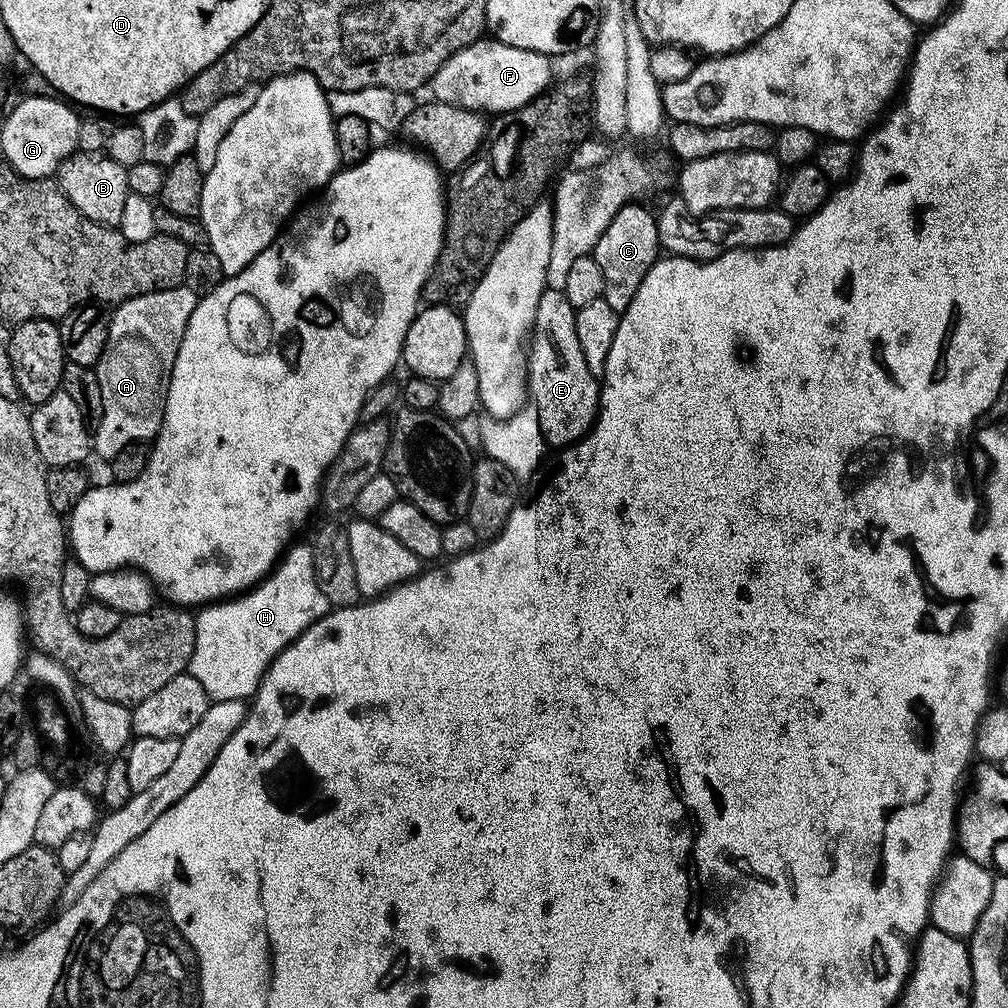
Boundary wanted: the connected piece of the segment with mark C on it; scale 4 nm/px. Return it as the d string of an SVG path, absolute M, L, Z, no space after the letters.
M631 202L622 206L595 246L591 255L602 270L604 283L603 298L612 310L622 313L630 302L634 302L634 294L638 294L638 286L642 286L642 278L656 265L661 255L662 247L659 242L657 217L643 203Z

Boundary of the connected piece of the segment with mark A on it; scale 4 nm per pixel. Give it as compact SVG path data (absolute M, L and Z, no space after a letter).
M180 285L146 295L138 295L111 309L108 317L108 337L99 362L94 365L98 374L98 386L102 386L102 418L95 425L92 447L95 455L110 462L114 454L126 450L126 446L155 441L164 421L164 407L168 397L168 383L172 377L174 358L182 342L190 315L196 309L199 293Z

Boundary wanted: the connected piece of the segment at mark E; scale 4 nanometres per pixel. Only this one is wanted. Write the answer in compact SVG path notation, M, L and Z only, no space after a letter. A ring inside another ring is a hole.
M545 287L542 298L538 298L527 349L530 400L538 410L545 445L553 444L556 450L577 444L596 423L596 413L600 411L600 384L586 366L578 344L576 311L563 291Z

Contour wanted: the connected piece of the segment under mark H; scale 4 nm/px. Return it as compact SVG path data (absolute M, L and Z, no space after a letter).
M309 543L296 547L293 545L256 588L226 601L215 601L197 611L194 650L187 667L189 675L198 679L211 701L250 698L255 695L256 688L274 657L316 620L327 615L331 606L316 579L314 548Z

